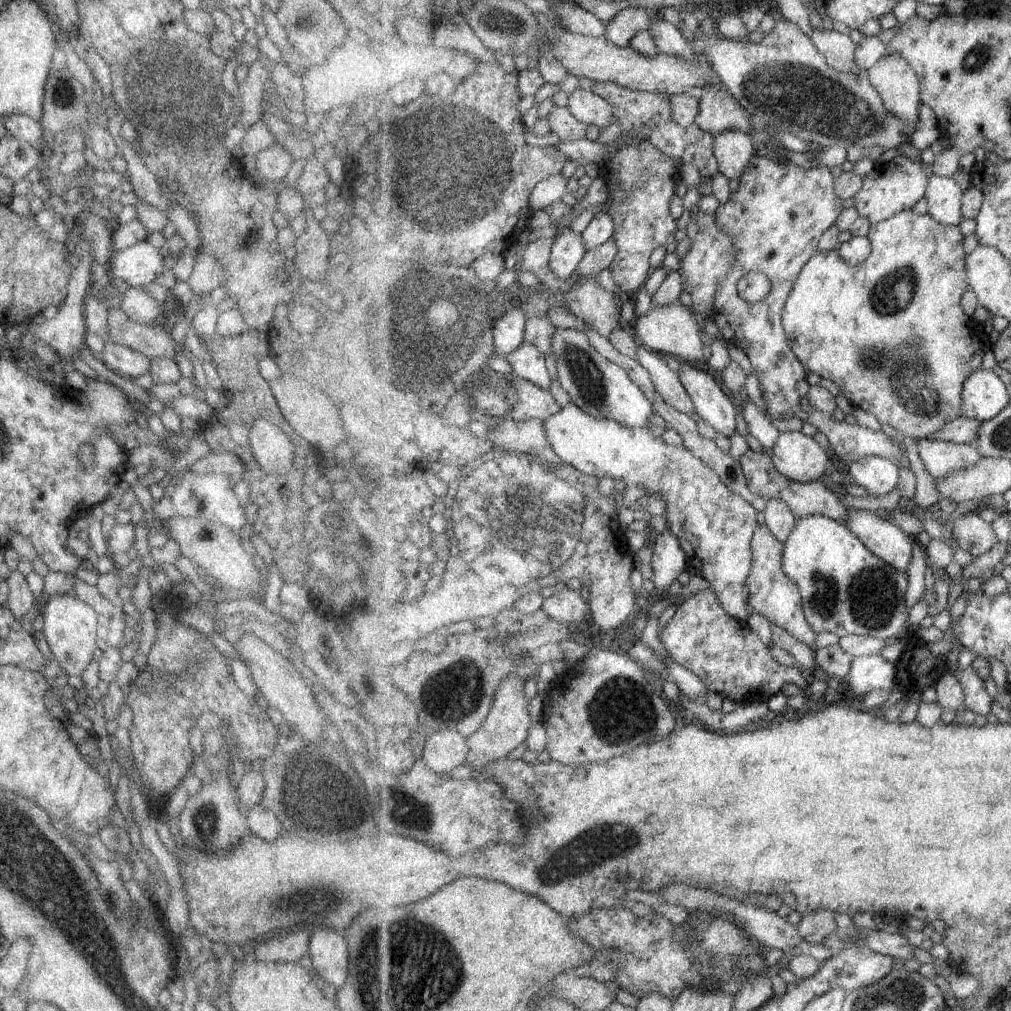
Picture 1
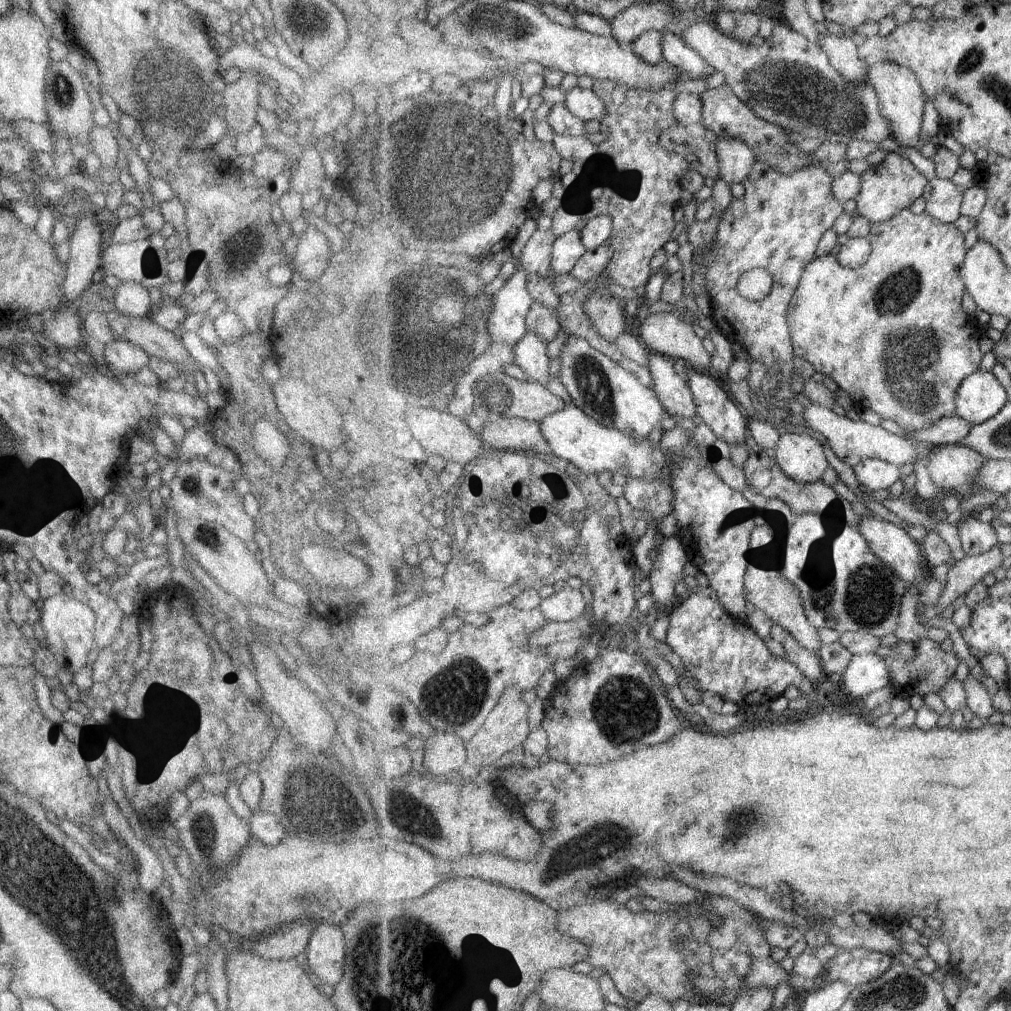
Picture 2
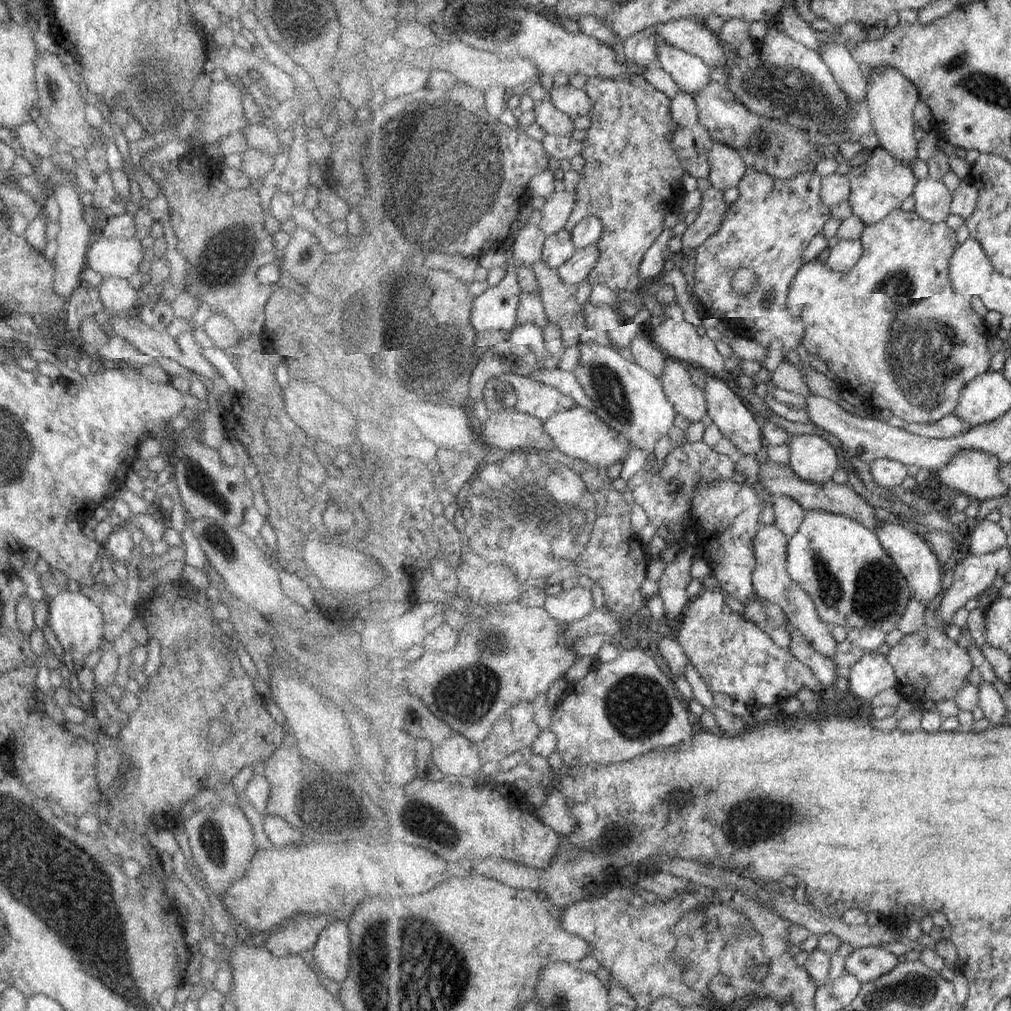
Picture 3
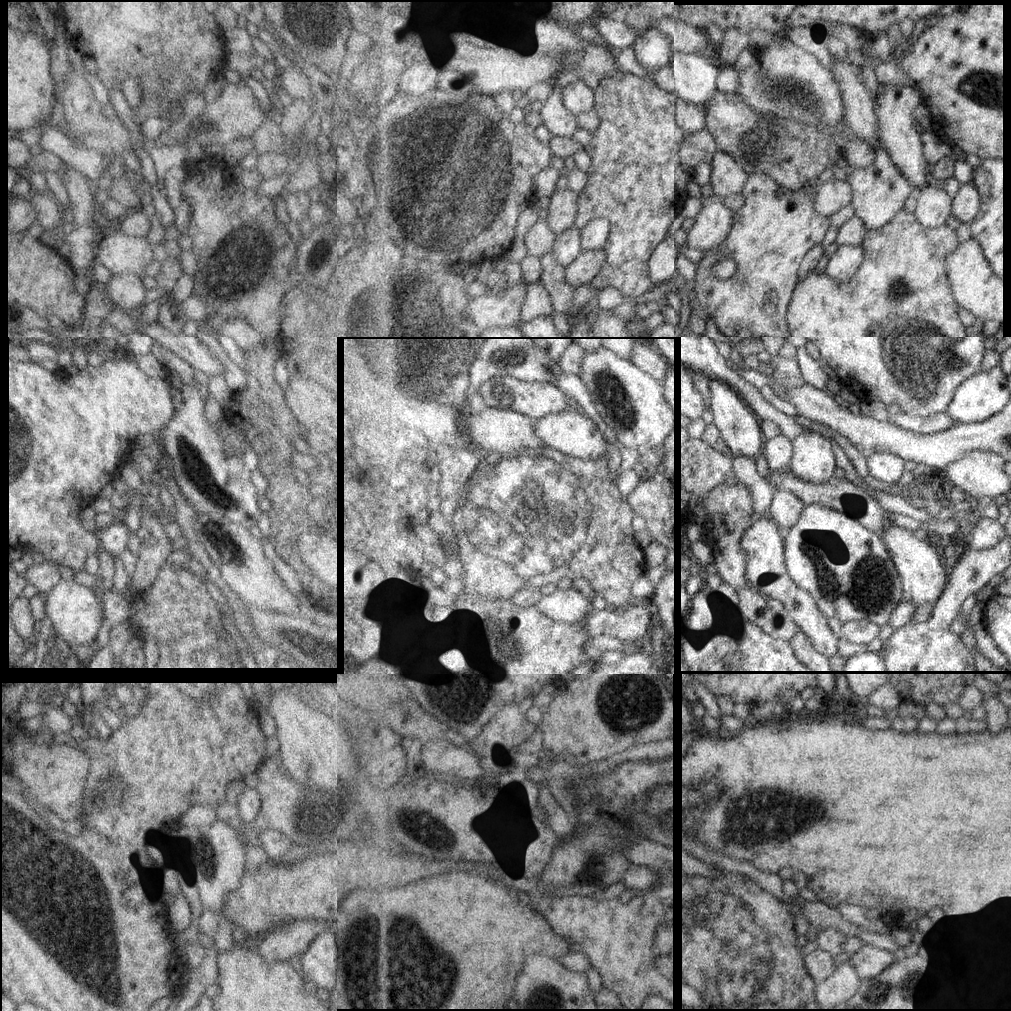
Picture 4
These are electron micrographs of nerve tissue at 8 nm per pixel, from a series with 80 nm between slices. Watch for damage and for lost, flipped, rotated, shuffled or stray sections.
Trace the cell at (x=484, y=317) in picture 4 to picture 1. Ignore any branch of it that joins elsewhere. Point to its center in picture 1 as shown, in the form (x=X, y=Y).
(x=510, y=331)

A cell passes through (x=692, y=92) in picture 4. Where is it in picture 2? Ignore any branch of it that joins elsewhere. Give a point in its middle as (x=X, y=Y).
(x=677, y=51)

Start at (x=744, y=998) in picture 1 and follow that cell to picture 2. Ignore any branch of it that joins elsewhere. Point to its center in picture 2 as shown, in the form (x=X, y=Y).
(x=754, y=1002)

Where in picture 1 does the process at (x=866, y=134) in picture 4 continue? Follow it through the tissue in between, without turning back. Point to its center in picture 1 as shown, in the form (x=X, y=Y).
(x=841, y=50)

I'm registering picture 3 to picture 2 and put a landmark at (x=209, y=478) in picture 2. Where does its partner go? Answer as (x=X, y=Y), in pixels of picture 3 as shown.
(x=218, y=478)

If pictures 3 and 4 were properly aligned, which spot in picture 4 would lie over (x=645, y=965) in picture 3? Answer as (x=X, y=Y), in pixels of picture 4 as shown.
(x=634, y=962)

